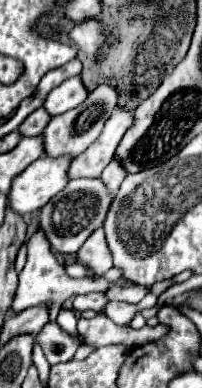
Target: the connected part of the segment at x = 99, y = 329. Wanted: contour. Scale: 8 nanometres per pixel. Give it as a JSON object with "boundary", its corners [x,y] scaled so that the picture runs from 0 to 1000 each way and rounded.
{"boundary":[[[475,812],[465,822],[386,822],[386,858],[416,869],[426,889],[455,889],[465,899],[515,894],[525,884],[614,884],[634,894],[683,894],[723,889],[752,879],[782,879],[812,858],[802,838],[733,843],[713,838],[703,848],[653,848],[653,843],[594,843],[554,832],[515,812]]]}

